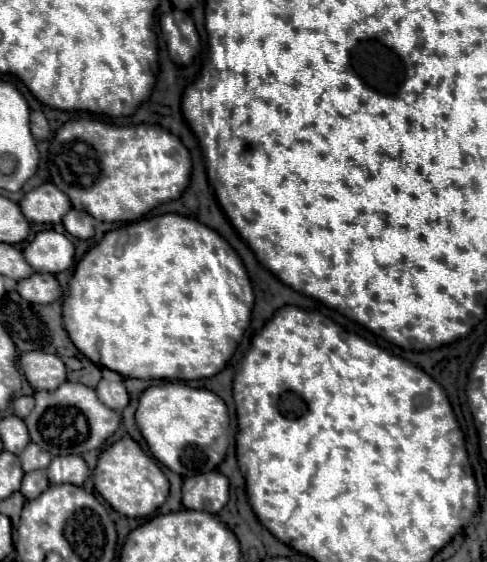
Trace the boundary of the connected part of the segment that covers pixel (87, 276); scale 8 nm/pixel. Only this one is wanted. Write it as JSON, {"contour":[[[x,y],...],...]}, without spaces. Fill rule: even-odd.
{"contour":[[[179,214],[144,217],[138,221],[125,224],[119,230],[107,232],[103,236],[103,240],[95,248],[91,248],[76,263],[73,278],[69,282],[69,296],[63,302],[63,324],[65,324],[65,330],[67,330],[69,338],[77,346],[77,350],[81,354],[85,354],[97,366],[105,366],[105,368],[121,374],[123,378],[139,378],[139,380],[165,380],[165,378],[167,380],[199,380],[199,378],[211,378],[219,370],[223,370],[250,324],[255,301],[254,292],[257,288],[253,286],[253,280],[249,278],[249,272],[245,272],[245,266],[239,260],[239,256],[235,254],[235,250],[225,240],[223,242],[221,240],[223,238],[215,230],[207,228],[205,224],[201,224],[201,222],[193,220],[193,218],[179,216]]]}

